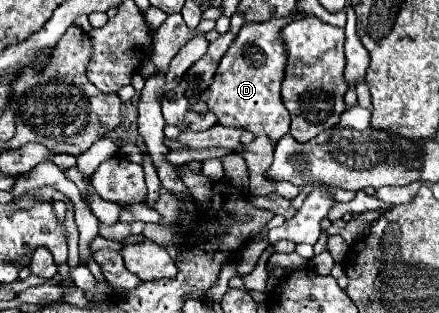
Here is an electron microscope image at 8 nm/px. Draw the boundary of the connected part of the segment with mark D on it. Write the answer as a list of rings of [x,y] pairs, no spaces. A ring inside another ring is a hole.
[[[287,20],[245,24],[235,42],[221,58],[213,84],[203,94],[203,100],[207,102],[211,112],[215,112],[219,124],[245,128],[255,136],[265,134],[273,142],[289,132],[289,112],[279,96],[287,58],[283,52],[283,44],[279,44],[279,28],[283,28],[283,24],[287,24]]]

